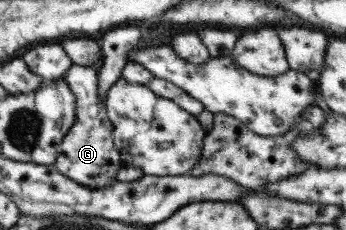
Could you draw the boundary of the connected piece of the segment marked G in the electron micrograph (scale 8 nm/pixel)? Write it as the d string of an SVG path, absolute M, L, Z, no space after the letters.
M72 64L62 79L69 84L71 92L75 94L77 122L73 123L73 127L69 129L58 146L59 151L53 166L60 174L81 186L89 188L112 186L113 182L117 181L117 174L124 164L115 148L112 137L113 125L108 119L106 104L97 91L98 72L95 65Z

